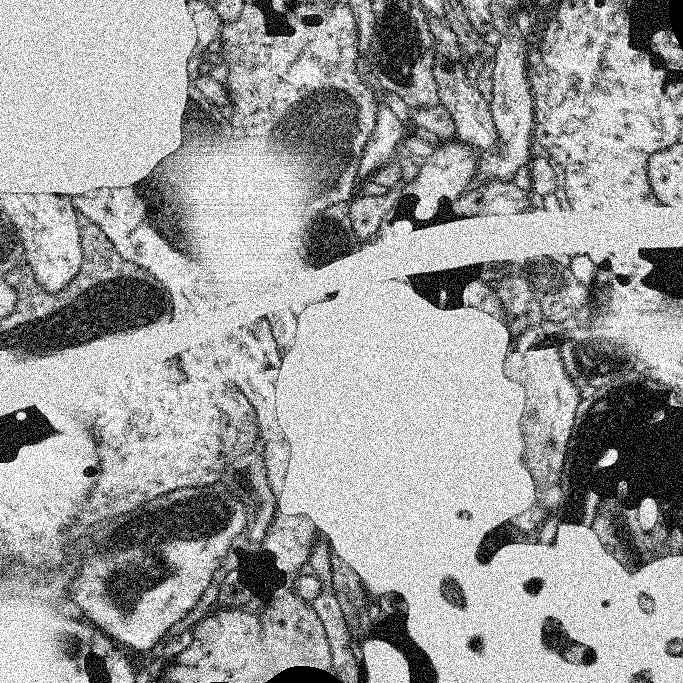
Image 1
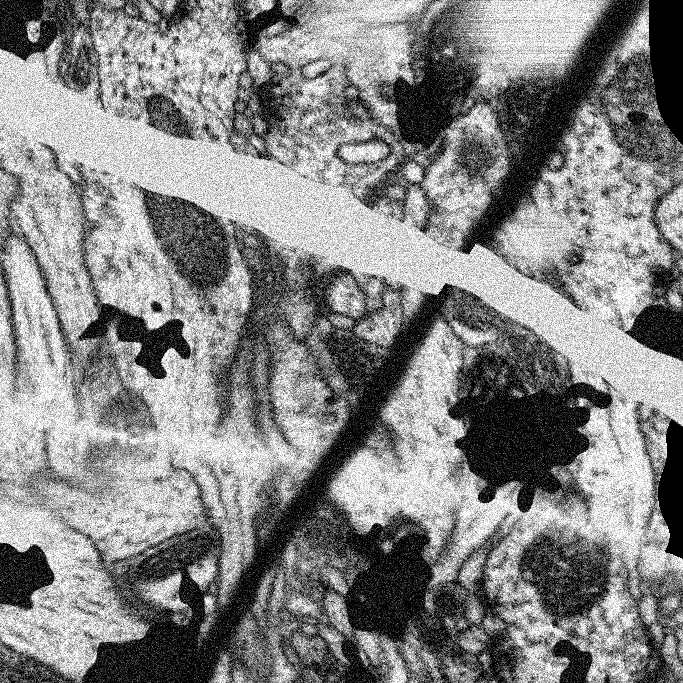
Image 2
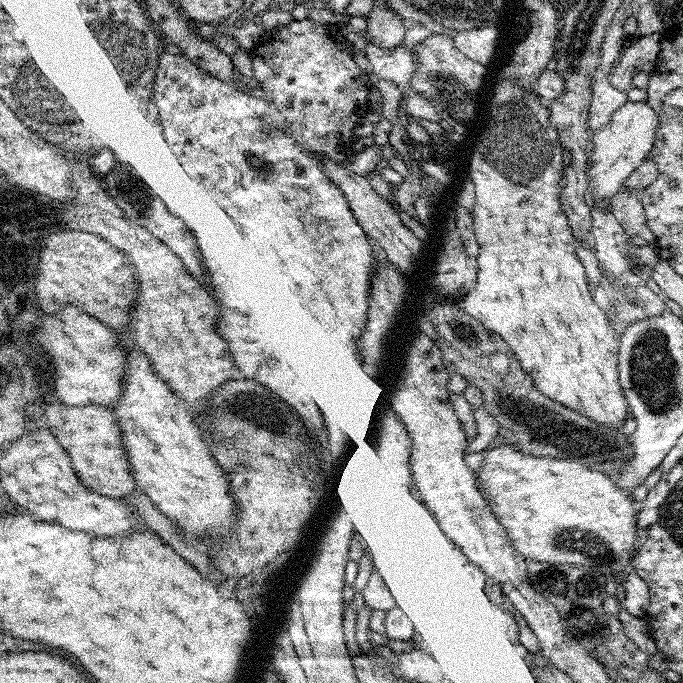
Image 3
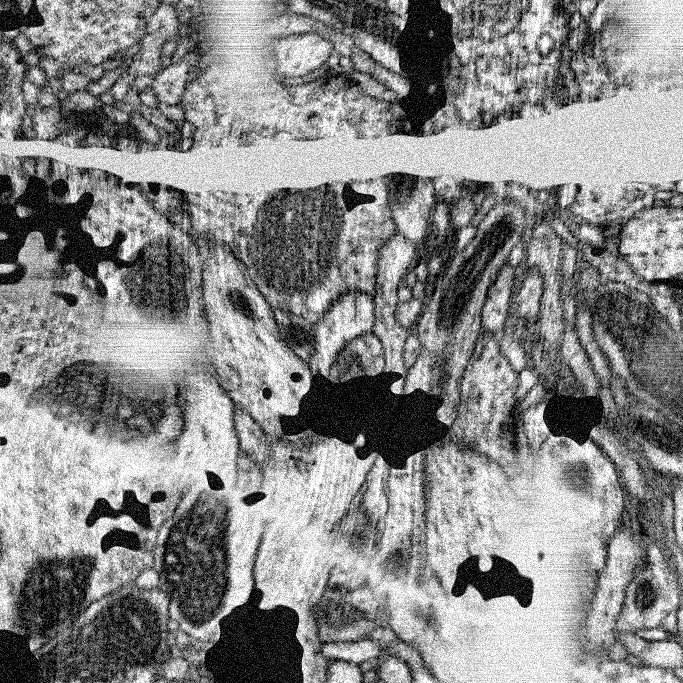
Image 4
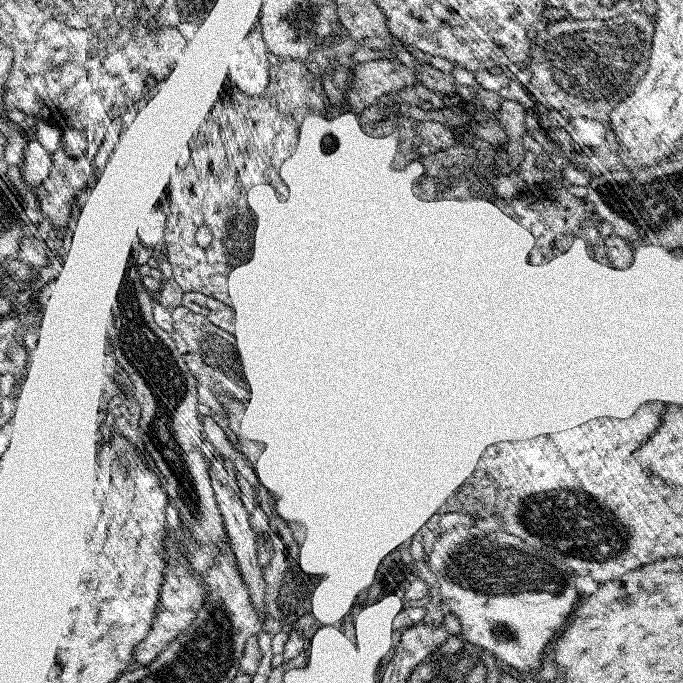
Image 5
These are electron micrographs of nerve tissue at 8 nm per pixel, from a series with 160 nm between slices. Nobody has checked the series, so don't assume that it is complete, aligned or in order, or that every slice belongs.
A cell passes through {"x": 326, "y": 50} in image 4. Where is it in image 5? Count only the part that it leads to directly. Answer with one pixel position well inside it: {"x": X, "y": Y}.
{"x": 246, "y": 60}

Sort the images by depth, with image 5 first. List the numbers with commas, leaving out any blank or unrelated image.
5, 4, 1, 2, 3

